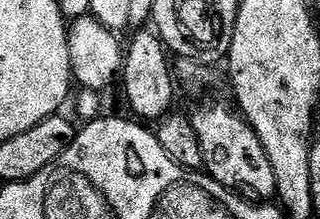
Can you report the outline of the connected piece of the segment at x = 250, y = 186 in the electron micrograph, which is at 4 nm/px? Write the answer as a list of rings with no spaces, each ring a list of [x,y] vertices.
[[[203,105],[189,117],[193,131],[197,131],[197,143],[201,143],[206,176],[238,193],[245,201],[270,202],[280,186],[277,179],[273,179],[269,155],[265,155],[265,147],[261,147],[253,127],[228,105]]]

